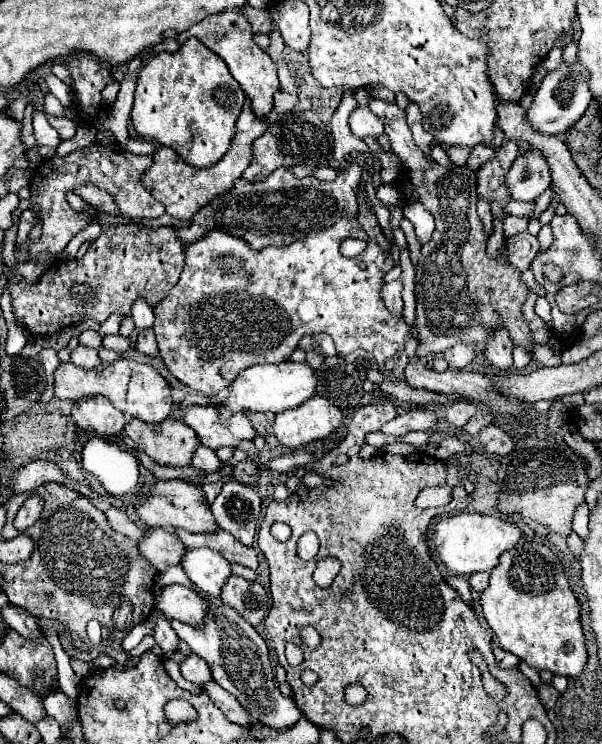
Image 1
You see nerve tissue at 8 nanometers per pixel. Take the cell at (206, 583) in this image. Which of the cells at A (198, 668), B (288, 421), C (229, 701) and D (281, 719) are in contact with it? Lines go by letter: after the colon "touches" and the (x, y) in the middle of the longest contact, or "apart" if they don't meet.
A: apart
B: apart
C: apart
D: touches (196, 584)

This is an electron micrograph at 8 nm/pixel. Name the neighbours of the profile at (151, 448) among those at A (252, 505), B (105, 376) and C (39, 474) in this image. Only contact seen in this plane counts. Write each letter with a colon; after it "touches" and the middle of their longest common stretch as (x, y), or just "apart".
A: apart
B: touches (151, 422)
C: apart

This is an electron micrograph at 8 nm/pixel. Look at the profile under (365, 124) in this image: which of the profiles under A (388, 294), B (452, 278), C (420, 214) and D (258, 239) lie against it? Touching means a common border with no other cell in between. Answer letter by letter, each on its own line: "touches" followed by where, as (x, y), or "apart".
A: apart
B: touches (378, 118)
C: apart
D: touches (349, 126)

